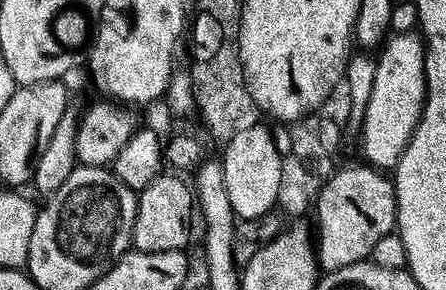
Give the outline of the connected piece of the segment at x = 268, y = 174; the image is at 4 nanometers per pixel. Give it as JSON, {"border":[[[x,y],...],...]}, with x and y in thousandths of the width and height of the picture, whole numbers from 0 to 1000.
{"border":[[[574,424],[561,445],[529,462],[502,497],[493,528],[511,697],[520,697],[520,724],[536,762],[578,755],[623,703],[632,538],[623,528],[614,455],[587,438],[585,424]]]}

